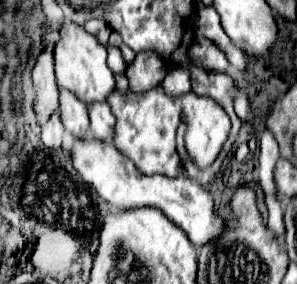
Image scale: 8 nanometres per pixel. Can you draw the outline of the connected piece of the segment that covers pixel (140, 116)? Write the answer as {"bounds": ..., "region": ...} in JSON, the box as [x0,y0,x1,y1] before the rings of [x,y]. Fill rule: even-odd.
{"bounds":[108,88,202,176],"region":[[[154,88],[146,94],[120,94],[118,90],[110,94],[108,104],[116,116],[116,136],[114,136],[114,146],[128,156],[140,172],[144,174],[164,174],[164,176],[180,176],[180,158],[176,154],[176,128],[180,126],[182,114],[188,114],[186,108],[190,106],[202,106],[202,96],[196,94],[186,94],[178,100],[168,98],[162,88]]]}

